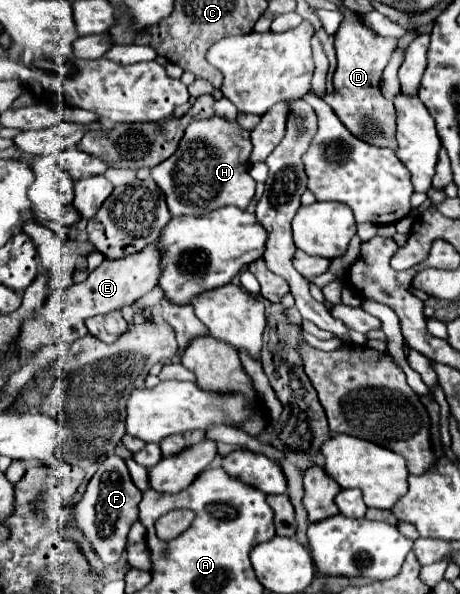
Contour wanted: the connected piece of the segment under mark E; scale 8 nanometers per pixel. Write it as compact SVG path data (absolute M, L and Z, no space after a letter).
M151 244L143 248L137 254L119 258L119 260L103 260L99 268L89 272L87 280L81 284L73 284L65 292L51 292L47 296L47 302L39 310L39 316L33 320L27 320L21 328L17 348L19 350L37 350L47 344L67 344L75 342L77 338L87 334L85 320L97 314L107 314L113 310L121 310L123 306L133 304L143 294L151 292L157 286L159 278L159 252L157 244Z

